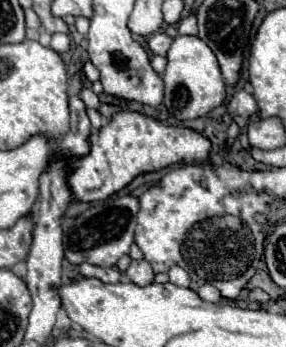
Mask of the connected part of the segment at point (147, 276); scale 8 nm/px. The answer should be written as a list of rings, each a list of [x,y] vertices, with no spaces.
[[[131,260],[131,264],[125,270],[125,274],[137,286],[147,286],[147,284],[153,282],[153,270],[151,270],[149,262],[145,262],[145,260]]]

